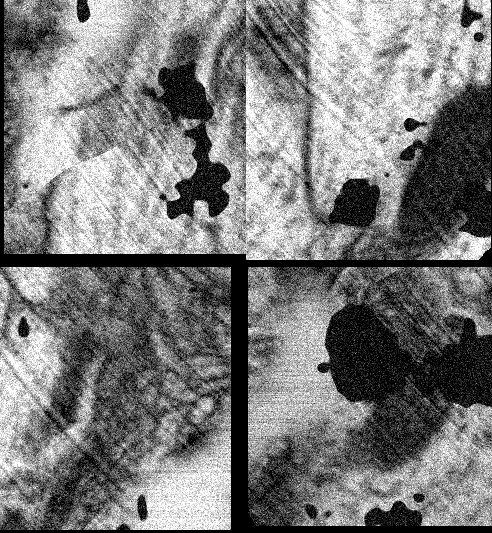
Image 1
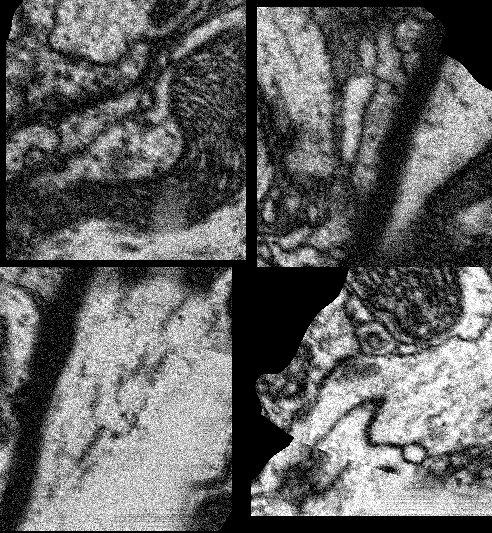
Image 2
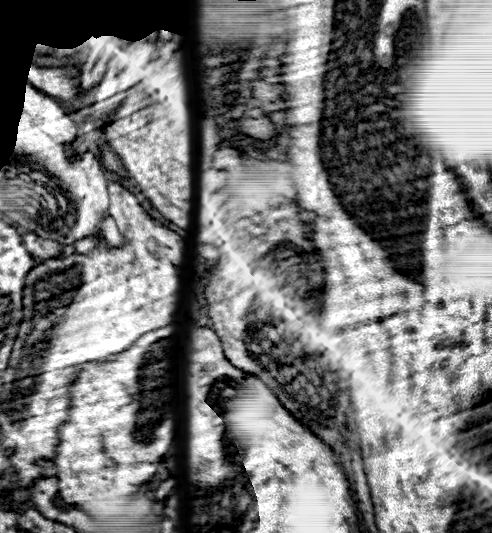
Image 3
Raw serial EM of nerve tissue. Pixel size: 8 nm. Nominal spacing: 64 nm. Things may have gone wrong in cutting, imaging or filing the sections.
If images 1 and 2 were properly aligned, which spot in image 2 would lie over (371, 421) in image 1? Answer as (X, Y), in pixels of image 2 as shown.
(156, 182)

